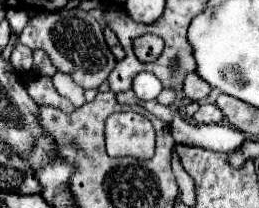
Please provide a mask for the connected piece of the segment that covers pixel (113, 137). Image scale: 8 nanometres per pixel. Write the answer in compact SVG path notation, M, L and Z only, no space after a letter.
M112 114L105 121L105 147L111 157L147 161L155 155L156 132L141 114Z

